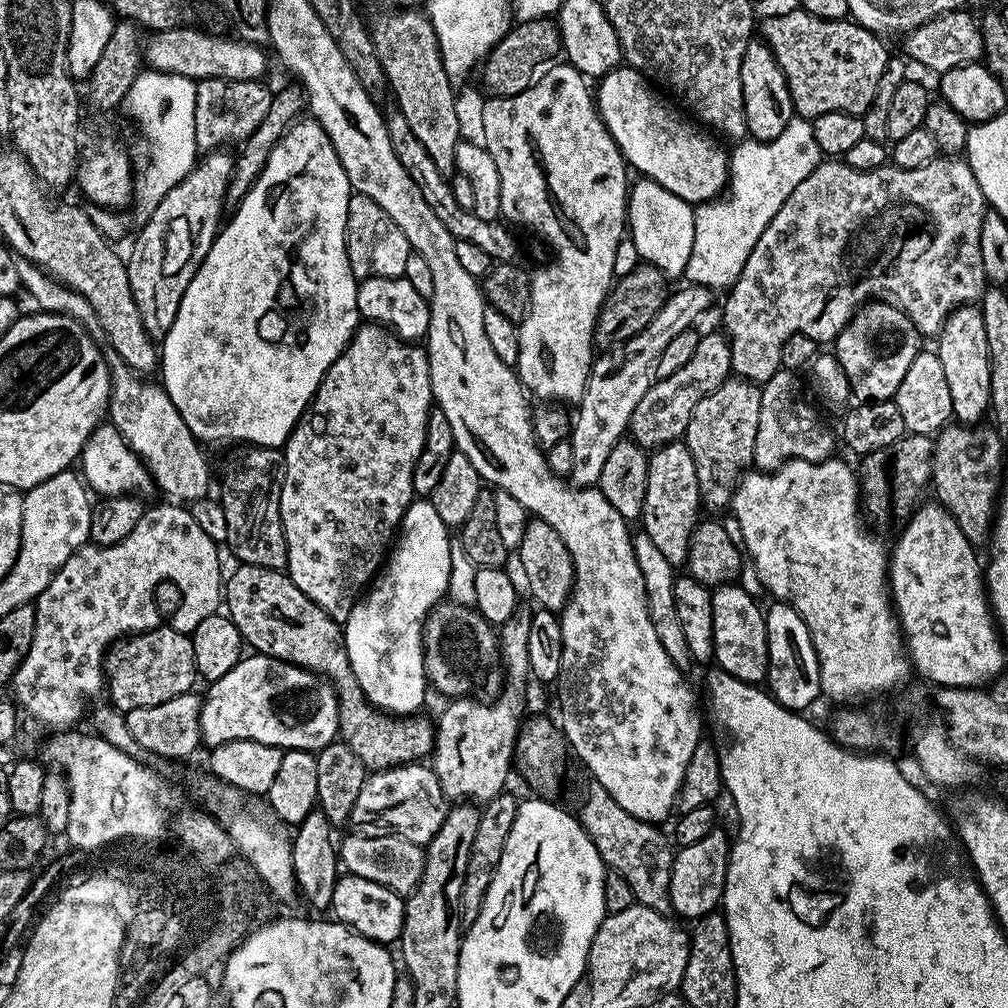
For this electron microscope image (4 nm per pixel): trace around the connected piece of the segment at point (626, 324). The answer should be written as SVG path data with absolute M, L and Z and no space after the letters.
M643 262L637 264L634 270L630 270L630 274L619 277L613 283L612 291L608 293L603 306L600 307L600 317L596 320L595 343L599 347L601 344L601 349L608 350L626 343L642 330L646 330L654 314L658 314L658 310L662 310L662 306L668 301L670 295L668 284L669 277L665 276L662 270L658 270L658 266Z

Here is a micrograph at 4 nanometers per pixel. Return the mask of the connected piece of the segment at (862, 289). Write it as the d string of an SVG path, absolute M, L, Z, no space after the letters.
M937 158L931 160L926 166L906 170L895 166L875 168L869 172L854 170L843 159L825 159L813 172L798 186L794 186L794 194L782 202L782 210L774 214L770 226L762 230L762 238L750 250L750 258L746 258L746 266L742 266L742 274L735 280L731 288L727 289L724 300L723 331L728 337L728 345L732 351L732 371L741 380L750 380L754 384L763 386L774 373L781 371L780 355L782 342L790 338L795 332L821 334L828 342L835 341L836 336L851 320L852 315L873 298L887 298L896 307L901 308L914 322L920 331L921 337L935 337L946 322L949 312L956 308L972 306L983 297L986 291L986 281L982 270L982 222L986 205L982 186L978 186L978 178L974 178L974 170L970 170L967 159L964 158Z

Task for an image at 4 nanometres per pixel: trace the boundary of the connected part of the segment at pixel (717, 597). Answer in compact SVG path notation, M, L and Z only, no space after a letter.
M733 582L731 584L725 584L713 591L712 593L712 605L714 606L714 650L716 651L716 655L714 657L715 663L718 667L723 670L723 672L728 672L734 678L738 678L742 682L746 682L747 684L759 685L761 681L767 677L768 674L768 635L766 634L766 626L764 625L764 617L765 613L760 612L760 608L756 605L756 600L751 596L750 593L747 592L744 588L739 588L739 583Z

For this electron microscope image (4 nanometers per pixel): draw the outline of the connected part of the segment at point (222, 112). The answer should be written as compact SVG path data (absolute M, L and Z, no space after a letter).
M202 80L197 83L196 86L196 101L194 102L194 138L196 139L197 149L201 153L207 154L214 152L220 149L223 149L225 146L232 146L228 144L239 145L241 142L247 140L248 135L252 133L253 130L257 128L260 123L266 118L266 114L270 110L270 102L272 101L274 92L273 89L268 89L264 82L260 80Z

